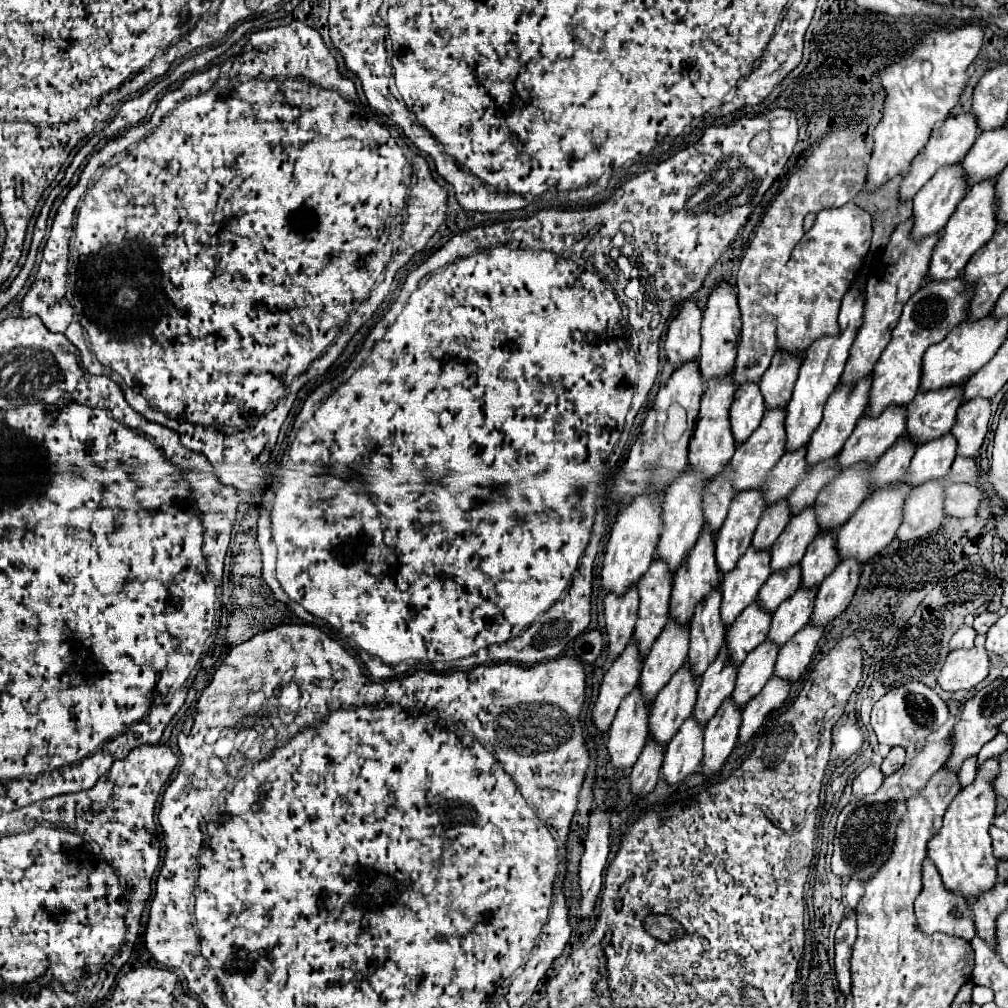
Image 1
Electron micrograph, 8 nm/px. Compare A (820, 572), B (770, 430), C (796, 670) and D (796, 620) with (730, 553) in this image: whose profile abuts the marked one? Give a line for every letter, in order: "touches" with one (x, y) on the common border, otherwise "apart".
A: apart
B: touches (748, 489)
C: apart
D: apart

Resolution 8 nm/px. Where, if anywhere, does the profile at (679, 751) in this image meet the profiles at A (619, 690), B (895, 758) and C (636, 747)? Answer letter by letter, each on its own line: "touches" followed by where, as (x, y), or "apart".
A: apart
B: apart
C: apart

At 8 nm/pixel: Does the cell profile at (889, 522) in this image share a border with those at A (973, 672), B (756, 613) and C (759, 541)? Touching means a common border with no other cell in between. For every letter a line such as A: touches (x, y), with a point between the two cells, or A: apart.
A: apart
B: apart
C: apart

